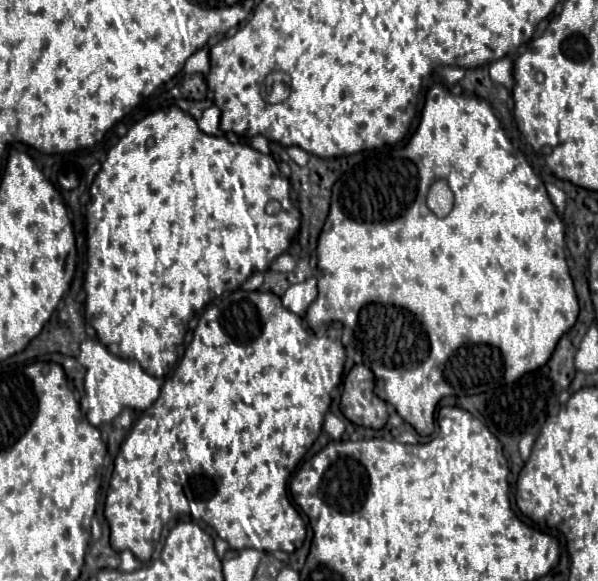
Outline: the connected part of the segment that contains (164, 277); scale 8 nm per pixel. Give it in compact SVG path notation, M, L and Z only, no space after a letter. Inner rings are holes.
M177 106L149 113L109 150L107 160L101 166L101 172L97 174L93 186L90 187L89 196L90 200L86 205L89 268L85 274L85 292L87 292L85 320L95 328L99 342L111 354L125 358L125 360L139 362L141 368L155 378L165 378L175 368L177 358L179 358L179 348L185 340L191 318L195 318L195 314L199 310L203 310L213 298L219 296L219 288L237 290L239 284L243 284L253 272L265 272L271 262L275 262L283 252L289 250L289 246L297 234L297 228L301 228L301 212L299 212L297 204L291 200L289 178L281 174L273 156L261 154L261 152L253 150L250 145L231 143L227 138L219 138L219 136L201 132L197 121ZM269 200L281 202L283 212L269 216L265 212L265 206Z

